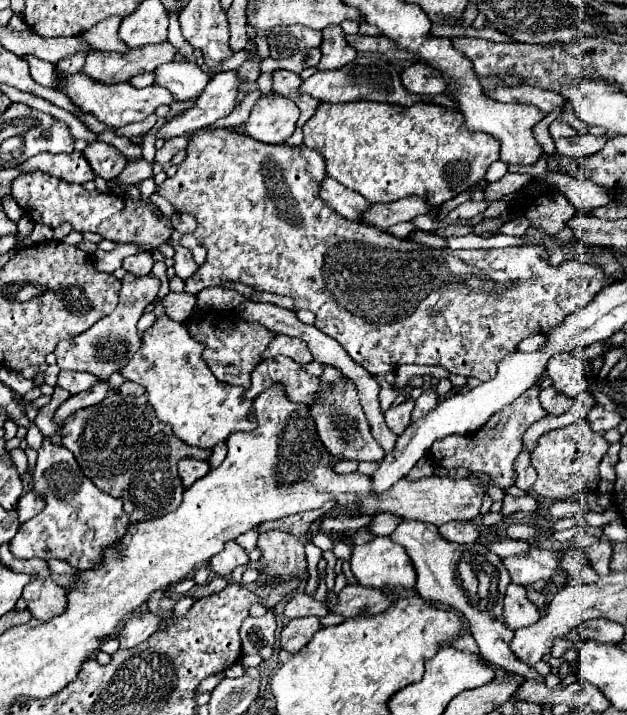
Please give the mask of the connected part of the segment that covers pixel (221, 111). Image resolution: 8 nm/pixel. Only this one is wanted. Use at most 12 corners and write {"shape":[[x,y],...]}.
{"shape":[[236,72],[214,74],[196,104],[166,120],[156,138],[200,130],[232,112]]}

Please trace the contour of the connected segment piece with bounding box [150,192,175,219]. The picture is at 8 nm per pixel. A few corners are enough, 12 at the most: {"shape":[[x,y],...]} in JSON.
{"shape":[[157,192],[150,196],[158,204],[164,217],[170,219],[174,207]]}

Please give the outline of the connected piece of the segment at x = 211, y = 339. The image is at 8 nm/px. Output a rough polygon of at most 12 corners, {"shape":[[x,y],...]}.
{"shape":[[236,312],[190,320],[202,360],[244,388],[276,332]]}

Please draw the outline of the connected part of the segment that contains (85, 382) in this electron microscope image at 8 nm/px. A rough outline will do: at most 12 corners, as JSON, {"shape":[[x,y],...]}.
{"shape":[[60,372],[58,386],[70,394],[88,390],[98,382],[88,372]]}

